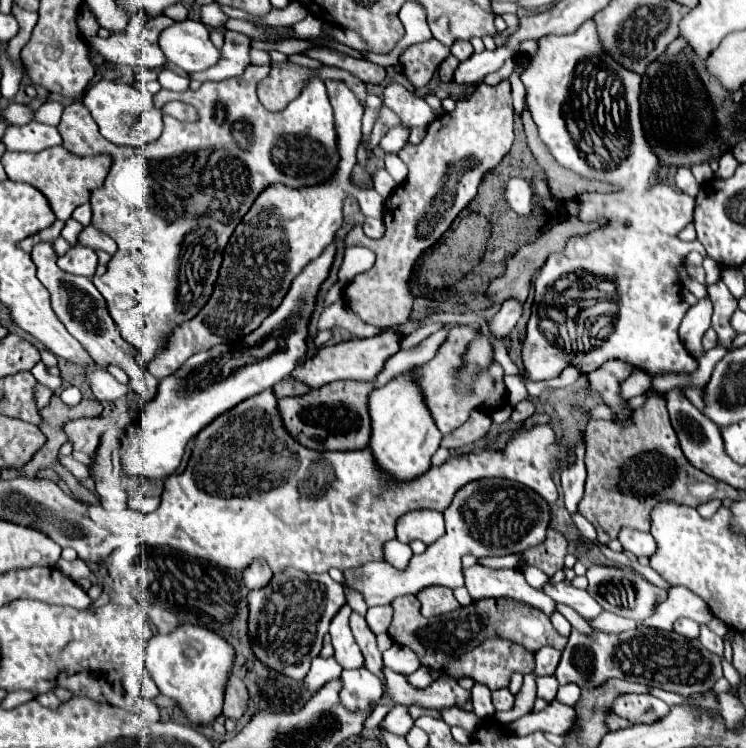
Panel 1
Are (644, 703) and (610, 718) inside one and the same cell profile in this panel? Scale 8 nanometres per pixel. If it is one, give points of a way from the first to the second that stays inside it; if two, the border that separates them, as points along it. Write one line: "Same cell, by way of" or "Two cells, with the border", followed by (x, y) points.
Two cells, with the border (611, 708), (619, 716), (621, 716), (622, 719), (630, 720), (630, 723), (633, 723), (634, 725)

